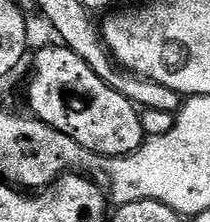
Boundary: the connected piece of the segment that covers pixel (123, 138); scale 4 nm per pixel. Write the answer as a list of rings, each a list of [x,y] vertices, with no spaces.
[[[63,44],[56,46],[44,46],[32,58],[32,75],[28,78],[28,106],[31,117],[44,122],[50,128],[58,128],[70,140],[82,144],[85,152],[92,156],[103,156],[106,158],[117,158],[135,152],[146,137],[142,124],[140,123],[140,110],[122,92],[114,92],[98,76],[94,76],[94,68],[82,60],[74,52],[70,52]]]

